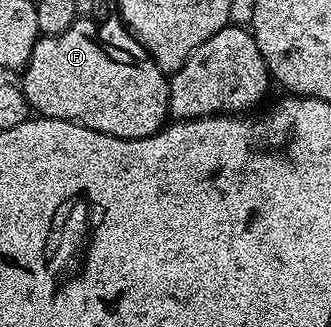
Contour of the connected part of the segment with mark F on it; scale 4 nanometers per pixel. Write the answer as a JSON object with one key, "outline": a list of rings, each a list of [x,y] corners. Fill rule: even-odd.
{"outline":[[[78,16],[77,21],[59,35],[38,36],[31,59],[20,74],[19,84],[29,100],[30,110],[40,116],[74,121],[91,131],[115,135],[119,139],[143,139],[158,133],[170,120],[169,77],[125,28],[120,16],[112,16],[101,22],[93,17]]]}

